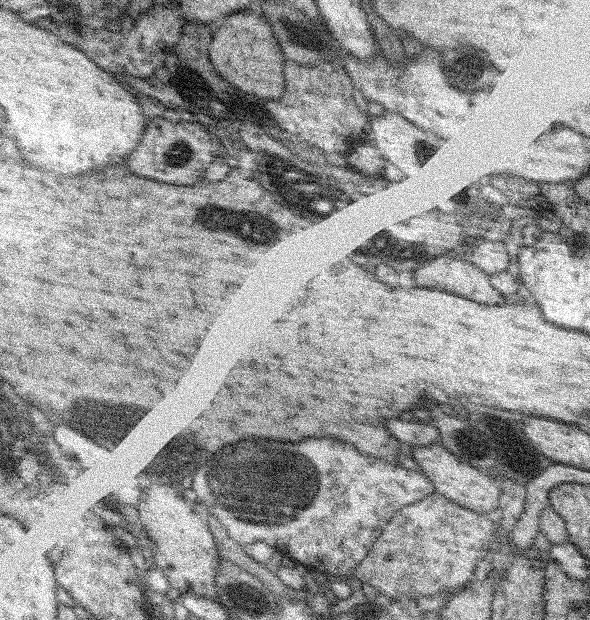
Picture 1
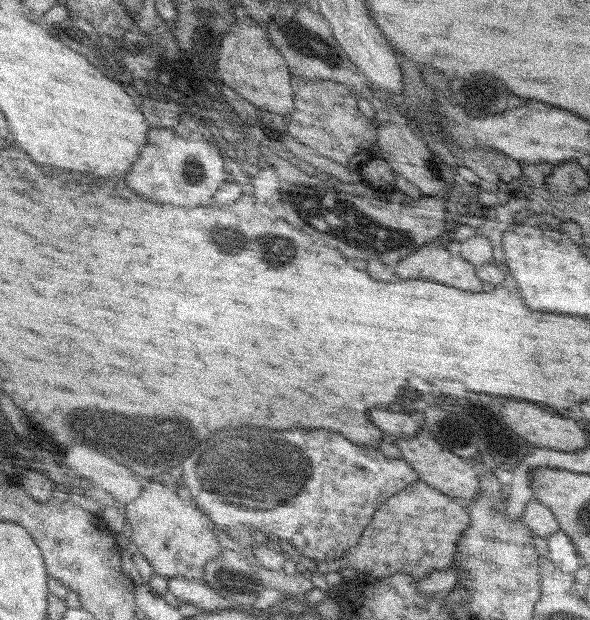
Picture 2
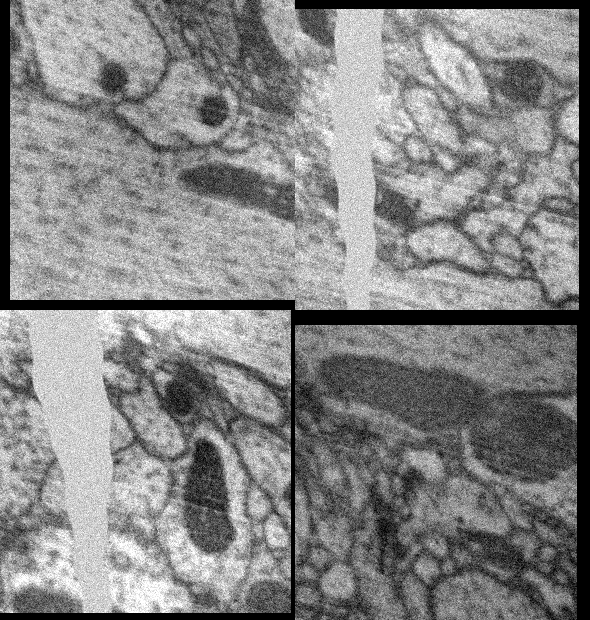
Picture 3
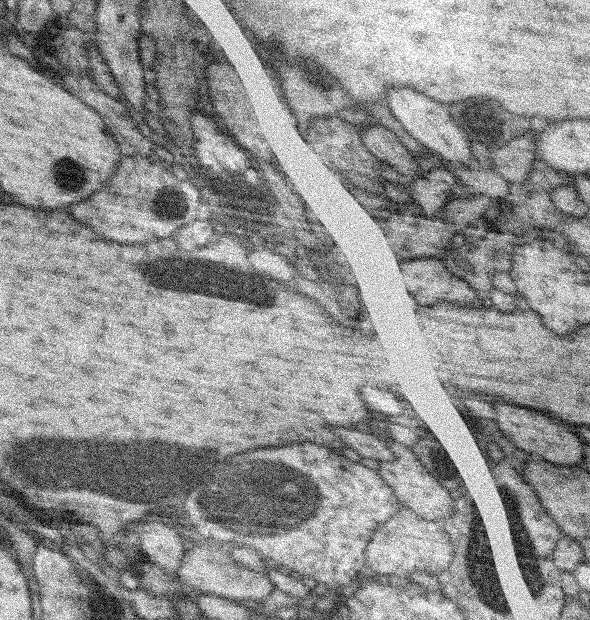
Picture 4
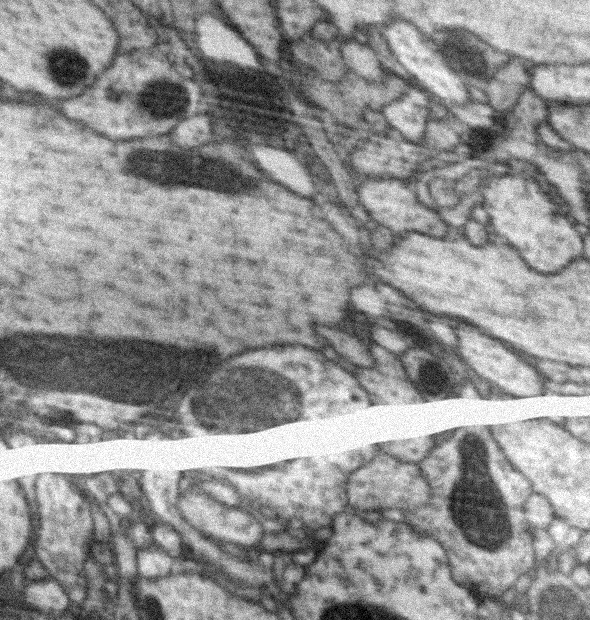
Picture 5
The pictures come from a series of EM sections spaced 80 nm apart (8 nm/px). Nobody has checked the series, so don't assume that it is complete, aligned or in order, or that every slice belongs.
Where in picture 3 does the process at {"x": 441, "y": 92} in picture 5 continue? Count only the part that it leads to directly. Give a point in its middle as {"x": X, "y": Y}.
{"x": 460, "y": 73}

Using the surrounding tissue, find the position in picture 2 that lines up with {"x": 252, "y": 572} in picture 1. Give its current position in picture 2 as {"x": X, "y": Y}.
{"x": 236, "y": 554}

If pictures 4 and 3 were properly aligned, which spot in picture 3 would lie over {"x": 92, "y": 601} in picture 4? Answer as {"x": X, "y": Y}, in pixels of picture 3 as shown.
{"x": 368, "y": 522}

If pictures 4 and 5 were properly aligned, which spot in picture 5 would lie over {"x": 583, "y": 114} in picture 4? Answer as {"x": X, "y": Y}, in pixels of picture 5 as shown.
{"x": 568, "y": 52}

